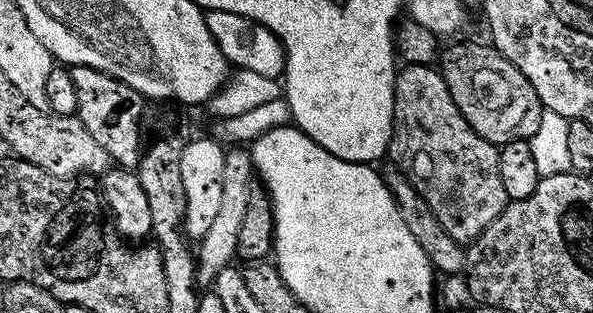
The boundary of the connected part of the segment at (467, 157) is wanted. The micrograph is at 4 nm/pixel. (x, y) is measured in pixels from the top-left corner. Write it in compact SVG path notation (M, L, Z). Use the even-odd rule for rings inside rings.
M404 65L397 72L396 82L392 84L392 138L388 140L387 156L392 157L391 164L403 171L406 179L418 191L418 195L422 195L422 199L426 199L430 211L434 211L434 215L438 219L438 223L442 223L442 227L446 227L449 231L457 231L456 229L479 231L488 226L501 213L509 200L506 195L506 187L502 187L502 175L498 172L499 154L500 151L497 146L490 144L486 139L482 139L482 135L478 135L478 131L474 131L474 127L470 127L470 123L466 123L462 111L458 111L454 99L450 99L450 91L442 79L439 68L430 65Z

